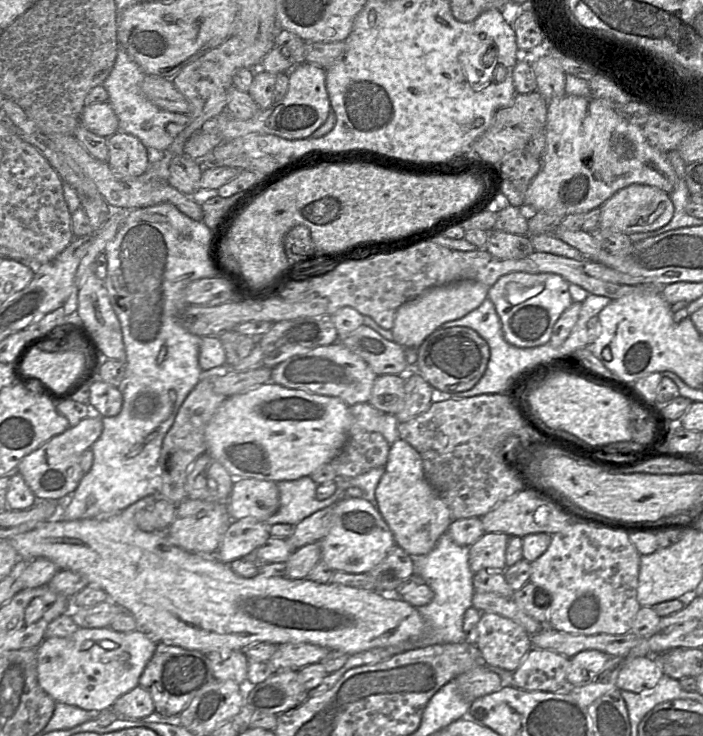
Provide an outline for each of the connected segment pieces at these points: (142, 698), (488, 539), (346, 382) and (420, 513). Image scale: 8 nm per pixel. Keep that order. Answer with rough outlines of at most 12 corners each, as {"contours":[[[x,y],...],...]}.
{"contours":[[[140,685],[119,697],[118,717],[144,719],[155,714],[150,693]],[[484,533],[469,547],[469,566],[506,568],[510,536]],[[341,341],[272,369],[289,389],[369,403],[377,375]],[[390,445],[377,509],[408,555],[428,554],[453,520],[420,454]]]}

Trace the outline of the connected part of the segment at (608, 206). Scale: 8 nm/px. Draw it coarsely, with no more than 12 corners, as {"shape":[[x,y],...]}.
{"shape":[[631,184],[600,207],[599,227],[625,234],[665,226],[668,193]]}

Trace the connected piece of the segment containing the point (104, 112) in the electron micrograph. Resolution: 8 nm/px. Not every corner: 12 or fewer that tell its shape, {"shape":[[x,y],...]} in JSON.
{"shape":[[109,102],[85,105],[80,123],[109,138],[119,120]]}

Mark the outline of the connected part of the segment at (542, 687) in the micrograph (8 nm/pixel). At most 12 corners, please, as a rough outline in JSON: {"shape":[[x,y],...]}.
{"shape":[[531,647],[513,672],[527,691],[566,688],[570,659]]}

